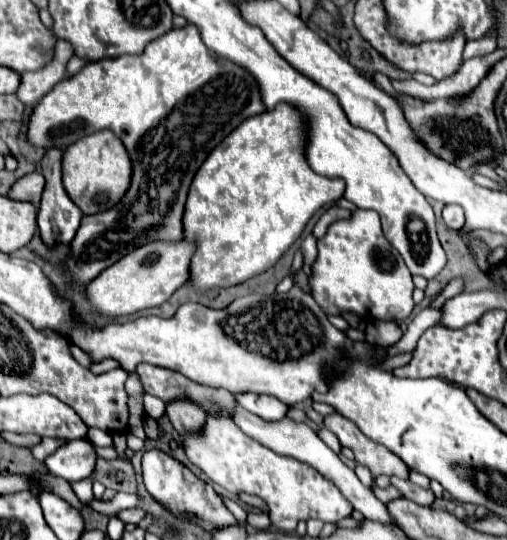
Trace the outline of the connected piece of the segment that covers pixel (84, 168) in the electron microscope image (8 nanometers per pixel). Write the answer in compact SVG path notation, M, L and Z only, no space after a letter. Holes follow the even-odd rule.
M109 130L85 136L75 144L71 144L63 154L61 168L63 168L65 192L81 208L83 214L95 214L115 206L121 200L123 192L127 190L129 178L131 178L129 156L121 140L115 138L115 134ZM107 174L109 174L109 180L107 180Z

